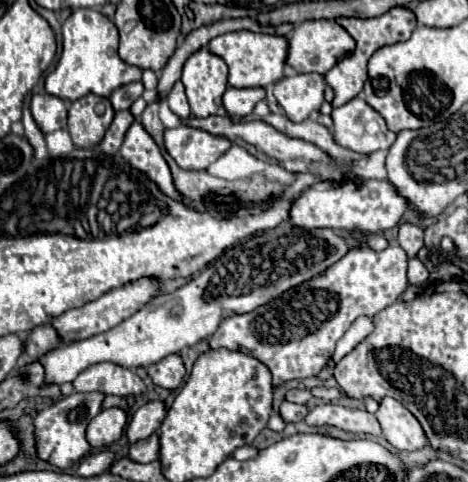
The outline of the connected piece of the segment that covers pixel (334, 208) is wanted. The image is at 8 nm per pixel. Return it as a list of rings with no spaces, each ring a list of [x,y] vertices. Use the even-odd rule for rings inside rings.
[[[365,179],[361,189],[351,181],[317,181],[305,193],[299,193],[289,211],[291,221],[303,229],[330,228],[347,229],[347,231],[367,231],[377,233],[391,229],[399,223],[407,201],[391,187],[389,181]]]

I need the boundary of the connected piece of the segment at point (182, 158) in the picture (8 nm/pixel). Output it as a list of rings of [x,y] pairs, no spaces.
[[[191,125],[165,129],[165,149],[181,169],[207,169],[223,151],[231,147],[229,139],[211,135]]]

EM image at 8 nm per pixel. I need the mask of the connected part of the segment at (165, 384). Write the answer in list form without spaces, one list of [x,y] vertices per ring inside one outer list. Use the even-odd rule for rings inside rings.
[[[169,355],[163,359],[163,365],[151,365],[147,369],[147,373],[155,385],[173,391],[183,383],[185,367],[183,367],[183,361],[179,355]]]

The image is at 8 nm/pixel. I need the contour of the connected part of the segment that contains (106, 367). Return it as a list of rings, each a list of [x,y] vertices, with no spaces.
[[[99,363],[83,371],[73,381],[75,391],[101,391],[105,395],[141,395],[145,391],[145,383],[131,369],[119,367],[115,363]]]

